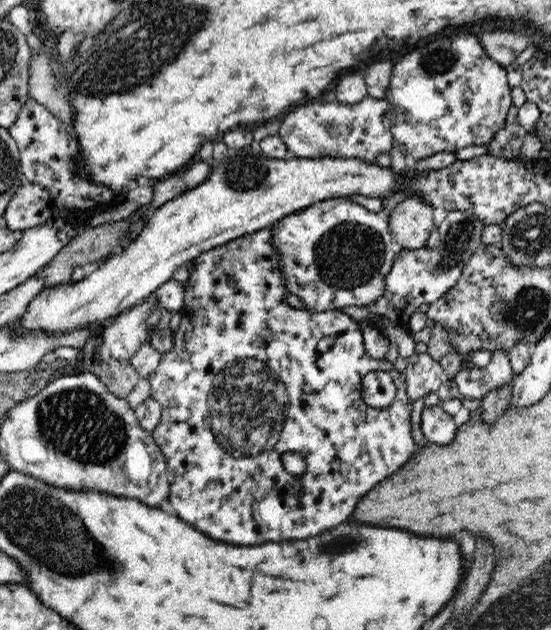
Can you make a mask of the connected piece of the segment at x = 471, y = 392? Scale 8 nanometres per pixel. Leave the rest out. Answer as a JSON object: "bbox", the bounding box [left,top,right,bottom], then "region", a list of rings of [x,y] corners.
{"bbox":[454,349,513,402],"region":[[[495,349],[489,365],[481,369],[467,369],[454,375],[460,393],[466,402],[481,399],[489,389],[499,389],[513,377],[511,360],[507,350]]]}

